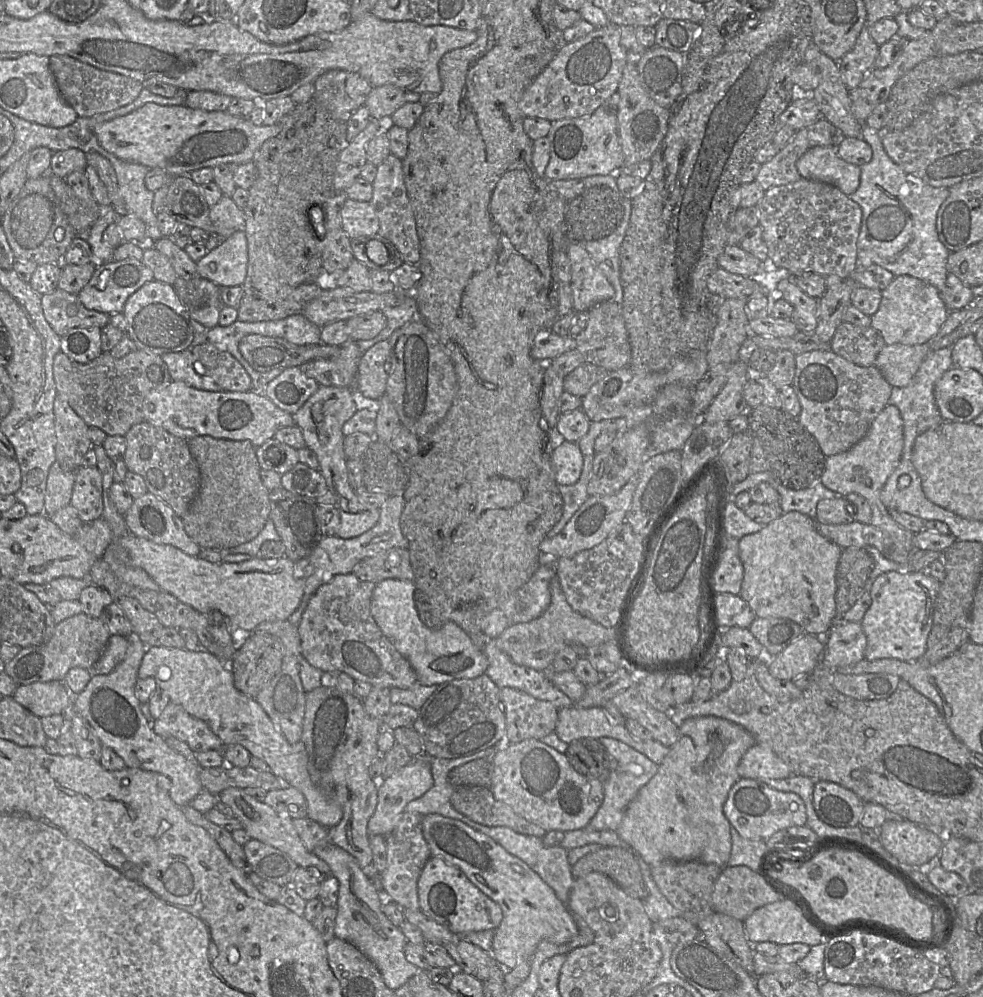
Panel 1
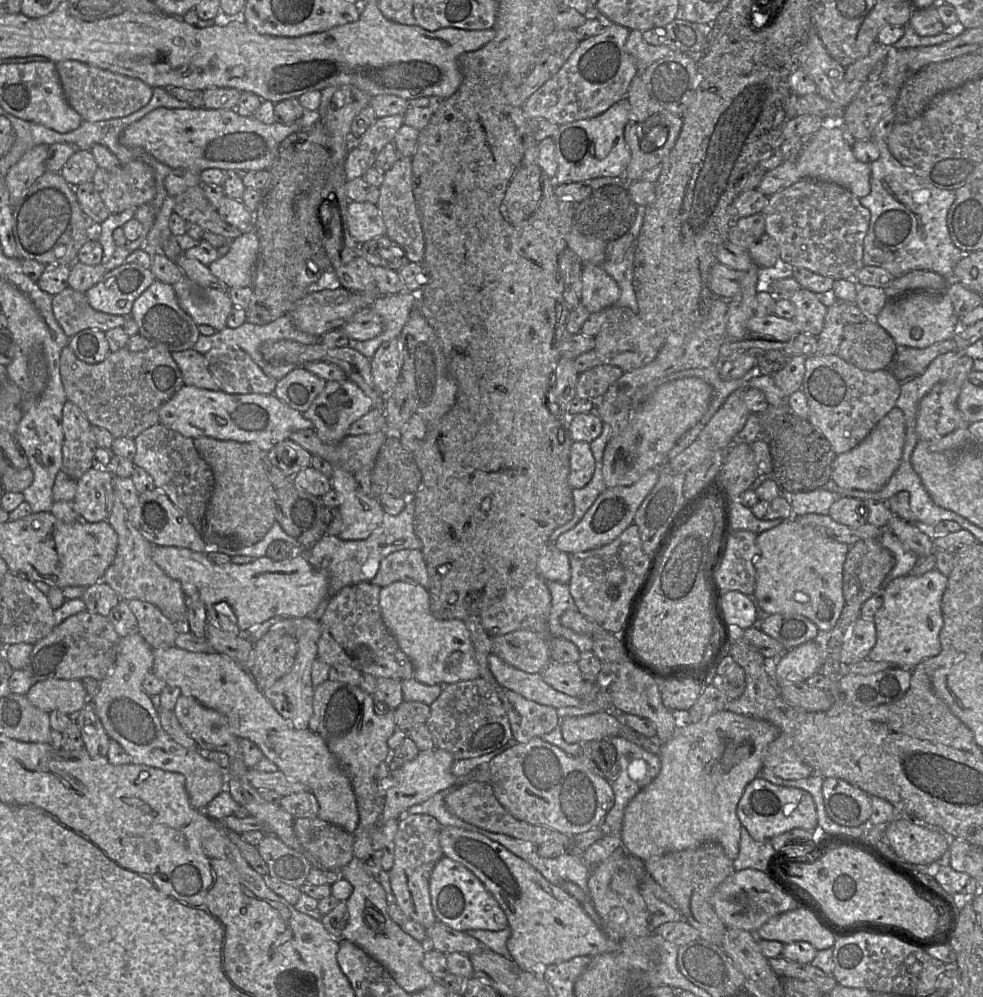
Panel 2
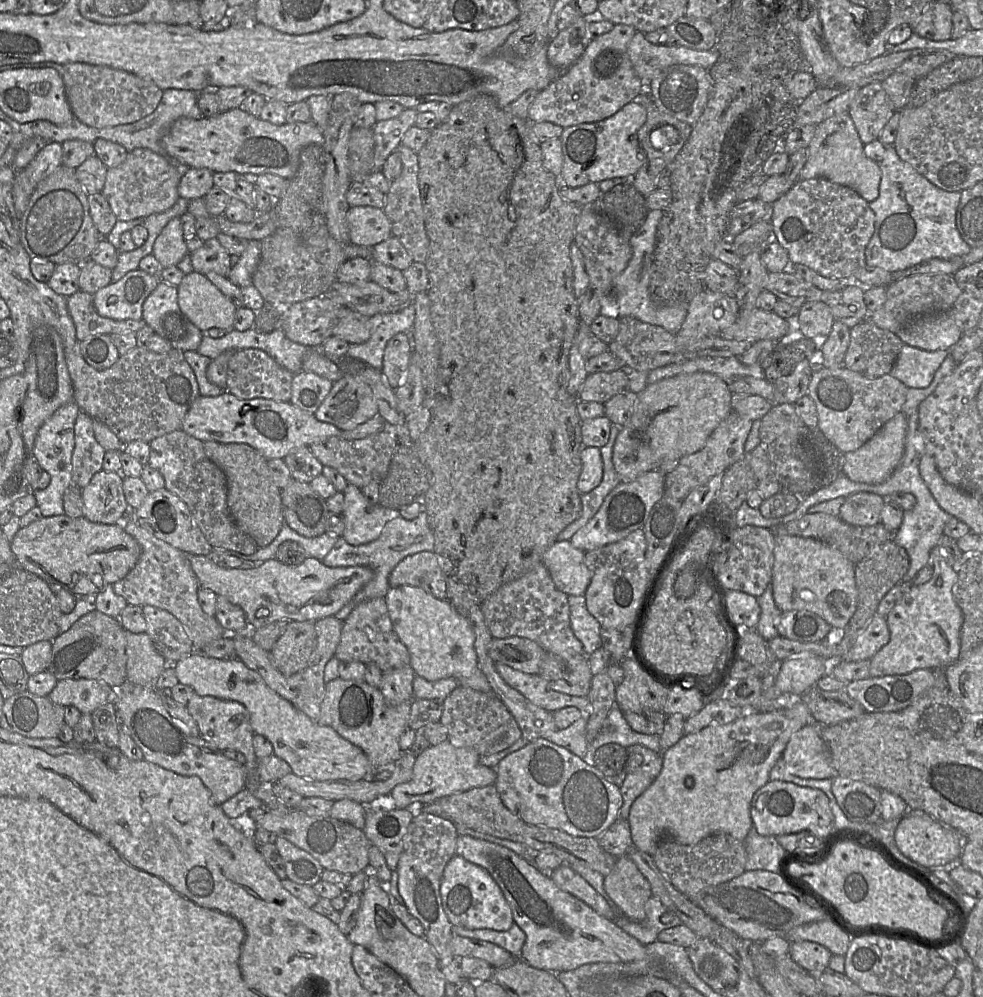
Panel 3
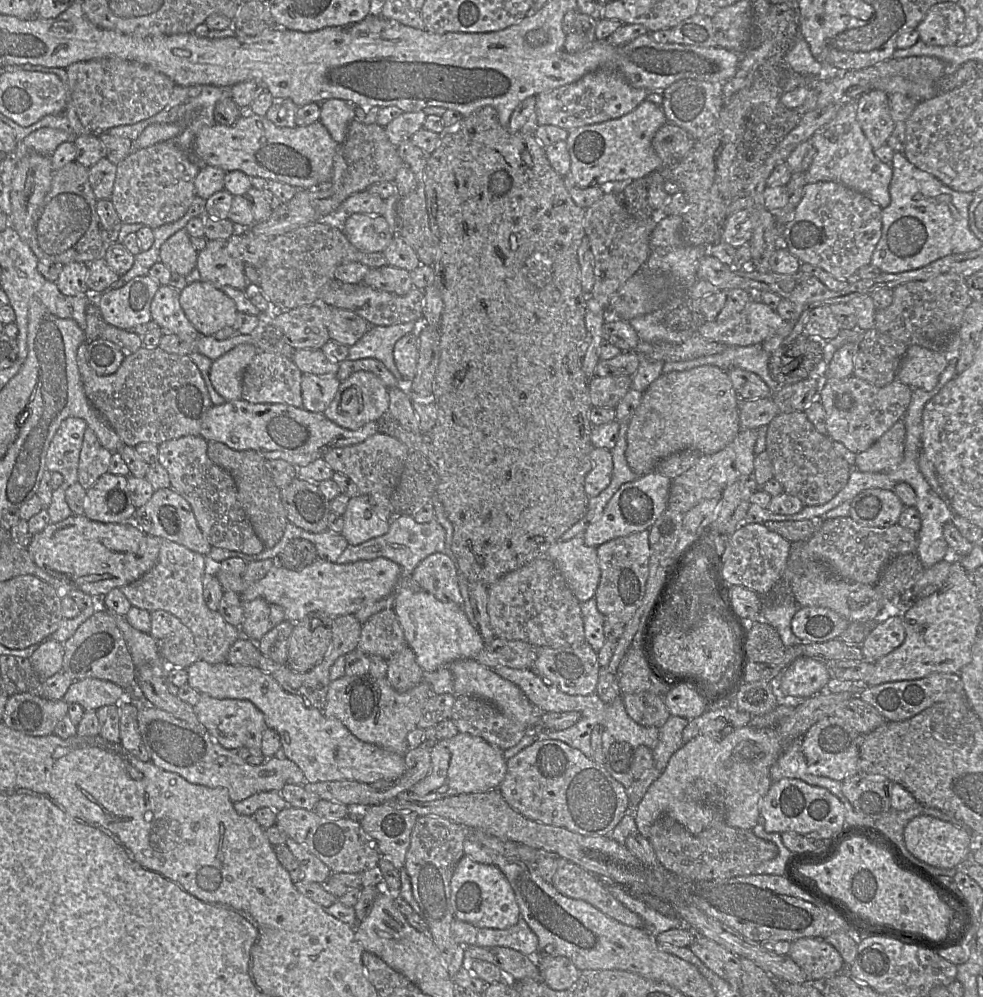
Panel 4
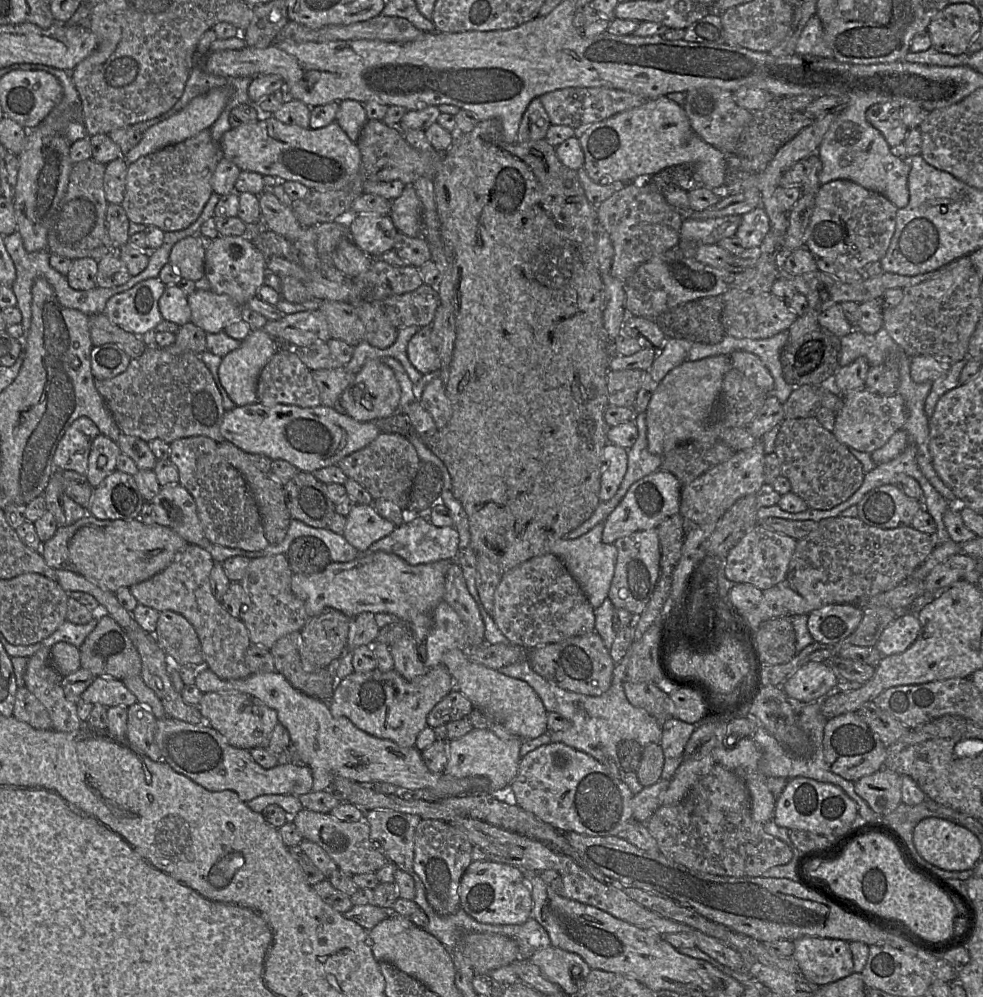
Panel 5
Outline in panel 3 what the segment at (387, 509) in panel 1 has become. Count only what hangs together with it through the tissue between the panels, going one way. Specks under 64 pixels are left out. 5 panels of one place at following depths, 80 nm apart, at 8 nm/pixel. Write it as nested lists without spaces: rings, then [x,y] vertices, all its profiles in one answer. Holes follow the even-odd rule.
[[[422,511],[413,520],[406,520],[399,516],[390,519],[384,526],[380,536],[370,543],[352,546],[343,537],[339,537],[334,547],[321,562],[328,567],[369,567],[373,570],[374,577],[334,617],[344,621],[356,604],[373,598],[384,598],[390,589],[390,573],[396,565],[405,557],[423,551],[434,552],[434,535],[429,527],[427,514]]]

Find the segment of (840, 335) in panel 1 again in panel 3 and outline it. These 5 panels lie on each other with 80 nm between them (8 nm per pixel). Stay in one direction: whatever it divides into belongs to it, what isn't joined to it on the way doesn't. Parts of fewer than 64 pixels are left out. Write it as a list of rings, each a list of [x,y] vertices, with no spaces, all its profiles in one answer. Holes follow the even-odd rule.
[[[869,320],[850,329],[850,342],[844,366],[868,378],[890,374],[903,341],[893,332],[879,328]]]

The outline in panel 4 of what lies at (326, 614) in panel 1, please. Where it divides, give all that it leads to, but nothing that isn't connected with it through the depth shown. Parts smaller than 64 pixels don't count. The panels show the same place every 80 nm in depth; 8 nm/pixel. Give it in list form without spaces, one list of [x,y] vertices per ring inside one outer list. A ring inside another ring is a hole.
[[[384,609],[362,624],[356,650],[368,656],[378,655],[389,660],[406,646],[404,632],[396,613],[392,609]]]

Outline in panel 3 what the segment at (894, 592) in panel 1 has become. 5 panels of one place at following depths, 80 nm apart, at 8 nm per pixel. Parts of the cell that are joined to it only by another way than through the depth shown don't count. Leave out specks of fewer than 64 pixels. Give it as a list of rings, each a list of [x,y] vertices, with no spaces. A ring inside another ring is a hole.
[[[941,547],[932,550],[928,565],[934,569],[932,578],[921,585],[911,584],[886,615],[890,639],[871,658],[870,677],[904,675],[920,669],[945,669],[960,659],[963,613],[952,591],[958,579],[957,571],[941,556]]]

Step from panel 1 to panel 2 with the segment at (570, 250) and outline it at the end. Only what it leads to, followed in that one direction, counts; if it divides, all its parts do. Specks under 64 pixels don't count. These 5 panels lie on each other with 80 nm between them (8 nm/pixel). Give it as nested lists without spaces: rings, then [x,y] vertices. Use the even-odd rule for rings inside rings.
[[[583,264],[580,303],[591,313],[616,305],[620,289],[616,281],[601,266]]]

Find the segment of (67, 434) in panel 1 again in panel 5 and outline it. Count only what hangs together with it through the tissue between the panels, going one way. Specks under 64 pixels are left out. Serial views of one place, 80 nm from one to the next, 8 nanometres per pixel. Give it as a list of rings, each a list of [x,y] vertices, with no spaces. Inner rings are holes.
[[[100,434],[93,440],[86,473],[87,481],[93,488],[117,470],[117,458],[120,454],[118,443],[110,438]]]

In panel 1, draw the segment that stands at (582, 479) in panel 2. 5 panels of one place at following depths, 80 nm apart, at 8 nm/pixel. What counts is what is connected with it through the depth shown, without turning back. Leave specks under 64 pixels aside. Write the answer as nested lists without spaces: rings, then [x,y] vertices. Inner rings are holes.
[[[564,441],[551,454],[555,479],[560,485],[578,481],[583,468],[583,455],[577,443]]]

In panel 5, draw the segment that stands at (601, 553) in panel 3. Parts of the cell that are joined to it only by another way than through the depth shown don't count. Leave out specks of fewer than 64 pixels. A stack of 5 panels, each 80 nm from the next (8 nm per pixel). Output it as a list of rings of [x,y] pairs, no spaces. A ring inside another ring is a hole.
[[[656,529],[637,531],[617,539],[615,571],[608,593],[608,599],[616,609],[624,608],[634,615],[645,609],[652,597],[660,575],[661,550]]]

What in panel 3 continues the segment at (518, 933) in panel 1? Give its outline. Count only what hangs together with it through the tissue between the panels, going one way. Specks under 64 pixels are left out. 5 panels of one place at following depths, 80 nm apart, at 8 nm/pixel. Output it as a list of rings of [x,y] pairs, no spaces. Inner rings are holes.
[[[463,834],[457,839],[456,855],[486,870],[498,884],[511,907],[514,923],[526,935],[519,959],[531,967],[549,972],[561,972],[573,970],[584,964],[627,963],[646,957],[644,944],[625,932],[614,921],[599,915],[580,899],[561,890],[550,877],[543,875],[531,860],[501,845]]]

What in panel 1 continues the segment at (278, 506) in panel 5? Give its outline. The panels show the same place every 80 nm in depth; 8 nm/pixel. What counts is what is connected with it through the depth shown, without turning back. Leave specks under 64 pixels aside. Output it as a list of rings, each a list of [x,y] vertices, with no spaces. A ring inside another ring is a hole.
[[[195,436],[187,440],[200,469],[200,487],[182,516],[188,536],[201,549],[229,549],[254,539],[270,518],[270,491],[261,480],[256,447],[248,440]]]

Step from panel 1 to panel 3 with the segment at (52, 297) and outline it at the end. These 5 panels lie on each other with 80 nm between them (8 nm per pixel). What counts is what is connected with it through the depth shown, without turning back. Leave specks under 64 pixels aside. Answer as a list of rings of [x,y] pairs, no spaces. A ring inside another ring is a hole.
[[[82,291],[68,296],[67,308],[79,342],[93,335],[136,333],[146,327],[143,320],[113,320],[100,316],[94,307],[93,295]]]

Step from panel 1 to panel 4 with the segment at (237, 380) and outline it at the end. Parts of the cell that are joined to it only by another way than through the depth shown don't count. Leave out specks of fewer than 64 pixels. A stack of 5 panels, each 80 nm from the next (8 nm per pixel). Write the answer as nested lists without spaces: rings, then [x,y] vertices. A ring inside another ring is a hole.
[[[259,352],[244,371],[242,399],[251,403],[288,404],[302,407],[301,378],[303,373],[292,359],[273,352]]]

